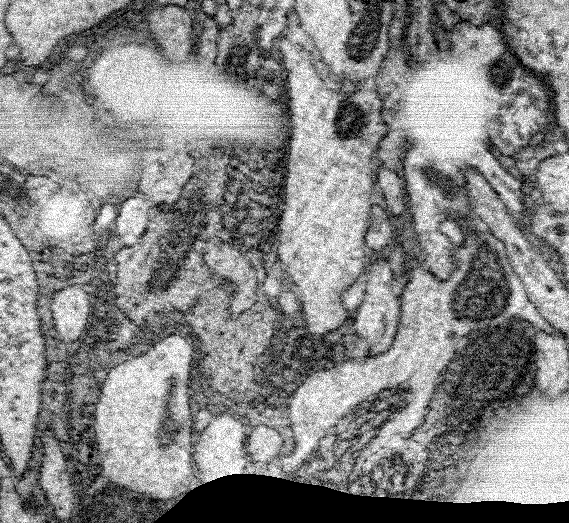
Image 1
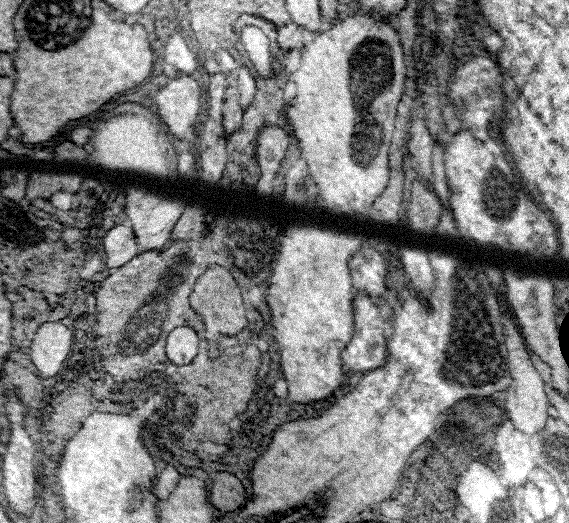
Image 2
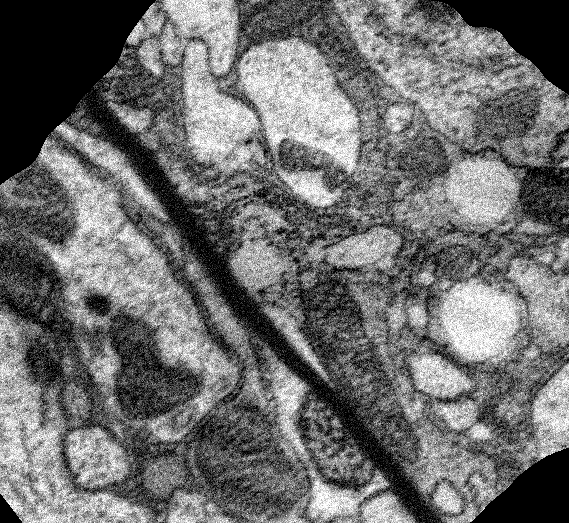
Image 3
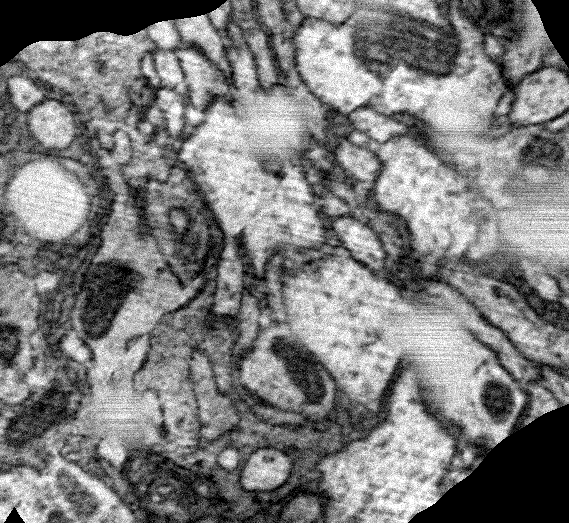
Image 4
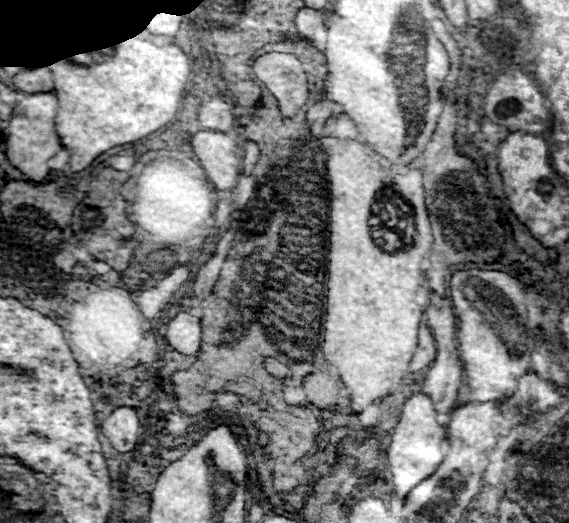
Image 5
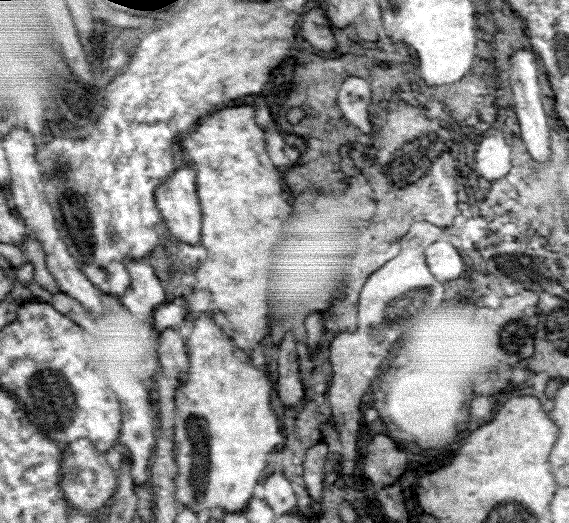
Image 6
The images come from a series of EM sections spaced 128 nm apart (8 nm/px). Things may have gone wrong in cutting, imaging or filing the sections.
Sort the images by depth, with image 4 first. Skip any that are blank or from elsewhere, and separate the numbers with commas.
4, 6, 2, 1, 5, 3

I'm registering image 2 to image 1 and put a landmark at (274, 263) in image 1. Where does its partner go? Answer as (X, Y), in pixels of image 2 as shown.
(266, 300)

